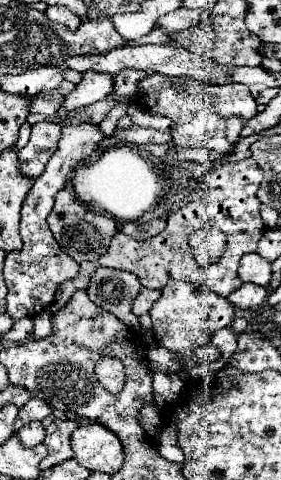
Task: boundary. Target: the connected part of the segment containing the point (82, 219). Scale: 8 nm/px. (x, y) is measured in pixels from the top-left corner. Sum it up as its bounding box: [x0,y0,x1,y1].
[48,187,116,263]

